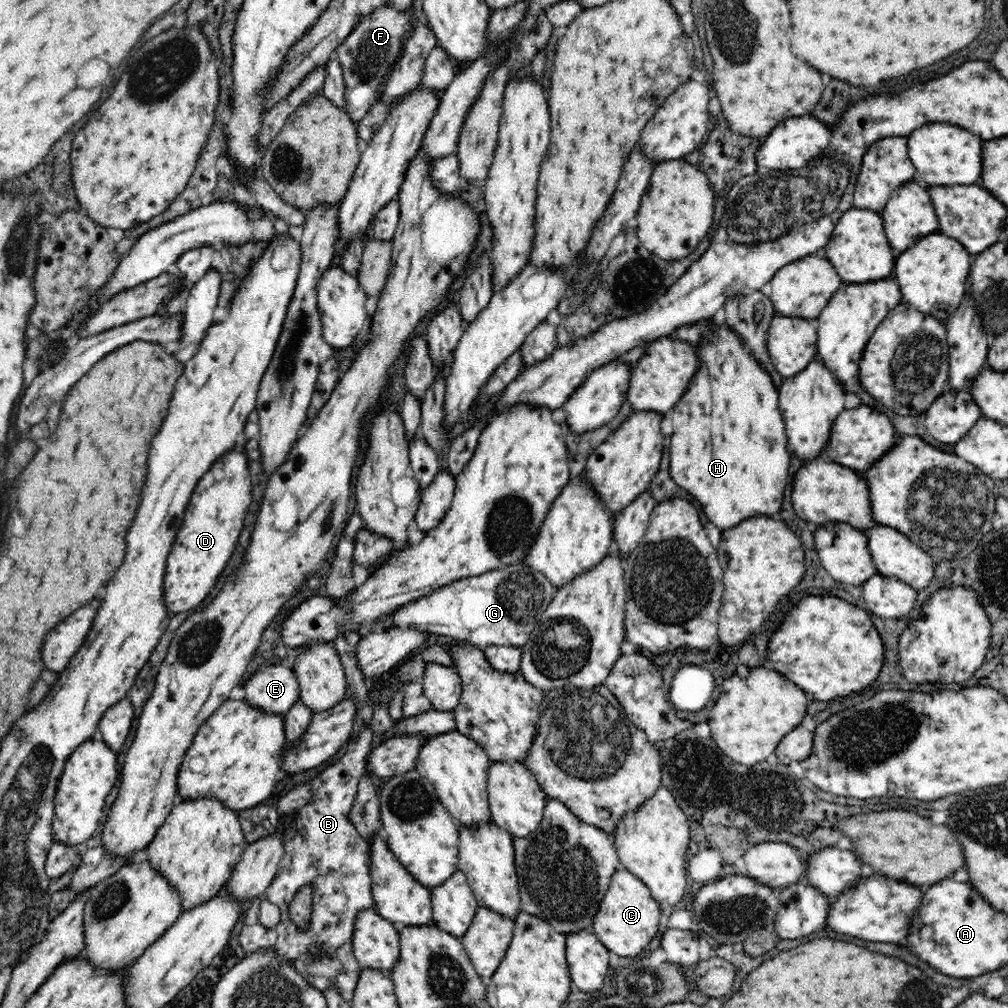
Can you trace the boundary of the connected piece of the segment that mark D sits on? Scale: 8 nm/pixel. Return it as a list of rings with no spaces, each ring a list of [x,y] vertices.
[[[239,445],[229,453],[217,458],[210,470],[198,481],[183,514],[180,530],[177,532],[174,545],[167,557],[164,578],[164,602],[169,610],[170,618],[200,606],[206,600],[206,596],[210,594],[210,590],[216,586],[218,578],[235,550],[250,500],[252,500],[252,478],[250,478],[249,462],[246,453]]]

